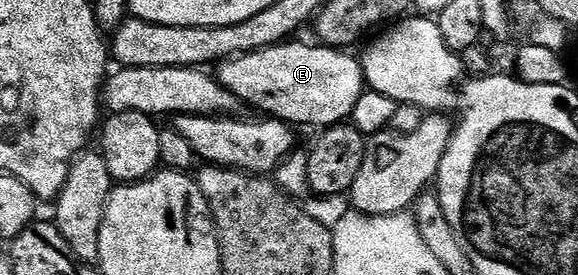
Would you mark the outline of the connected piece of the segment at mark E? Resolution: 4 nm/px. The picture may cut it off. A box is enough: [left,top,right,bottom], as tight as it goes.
[217,39,365,127]

